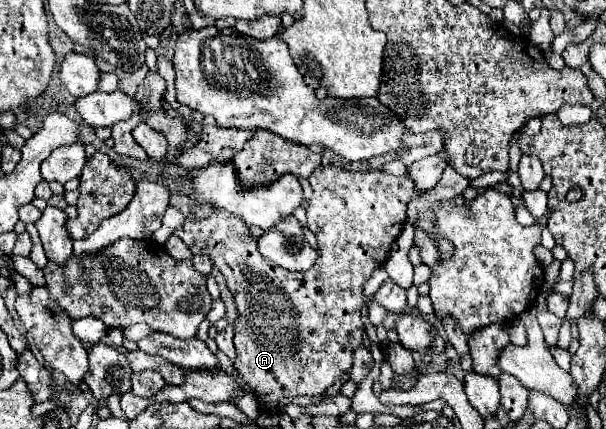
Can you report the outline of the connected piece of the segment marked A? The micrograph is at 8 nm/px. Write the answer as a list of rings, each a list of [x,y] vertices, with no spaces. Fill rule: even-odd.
[[[258,129],[256,137],[250,139],[250,145],[246,145],[246,149],[242,149],[232,161],[244,189],[270,185],[286,173],[309,177],[314,197],[310,199],[306,213],[308,227],[318,239],[318,261],[308,271],[294,273],[272,265],[260,255],[258,239],[250,233],[250,225],[234,213],[214,207],[206,219],[186,219],[184,225],[178,227],[178,237],[194,255],[208,255],[214,267],[224,275],[230,293],[234,293],[234,303],[240,315],[234,321],[234,345],[238,353],[234,367],[238,375],[248,381],[258,401],[262,401],[262,411],[266,413],[276,413],[278,401],[286,397],[318,397],[322,395],[322,389],[328,389],[340,375],[350,371],[352,355],[362,345],[364,337],[360,315],[364,307],[364,283],[370,279],[372,271],[386,263],[390,245],[406,223],[406,207],[418,195],[410,177],[394,177],[384,171],[356,173],[336,167],[318,167],[320,157],[320,153],[312,153],[308,147],[292,147],[292,141],[276,137],[276,133],[270,133],[268,129]]]

